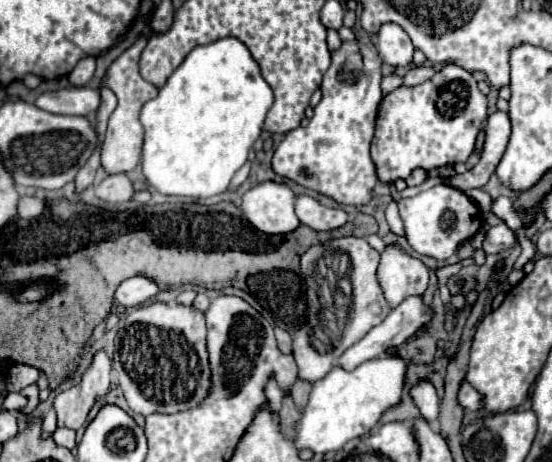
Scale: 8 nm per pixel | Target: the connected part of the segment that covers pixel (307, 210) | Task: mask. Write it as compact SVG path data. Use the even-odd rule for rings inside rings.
M301 195L297 197L295 203L295 213L299 217L299 221L315 231L329 231L329 229L337 229L341 225L347 223L347 213L343 209L331 209L331 207L323 207L319 201L315 201L313 197Z

